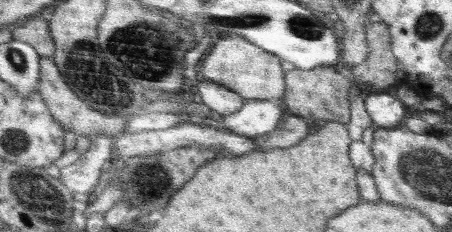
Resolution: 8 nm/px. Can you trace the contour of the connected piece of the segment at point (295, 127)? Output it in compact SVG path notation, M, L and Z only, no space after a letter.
M292 113L284 116L276 129L264 135L254 137L258 151L276 148L291 148L308 135L310 122Z

